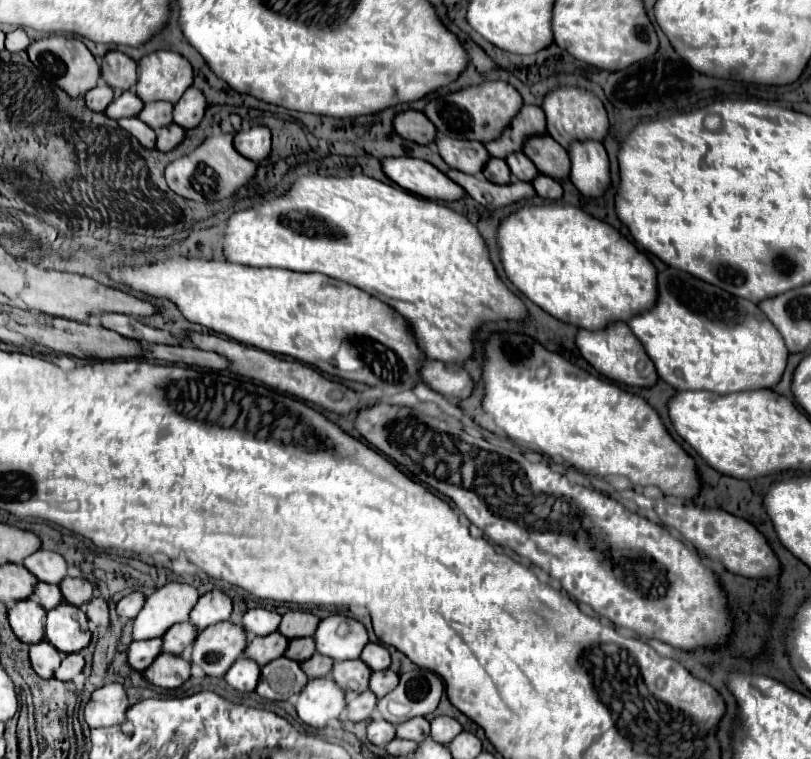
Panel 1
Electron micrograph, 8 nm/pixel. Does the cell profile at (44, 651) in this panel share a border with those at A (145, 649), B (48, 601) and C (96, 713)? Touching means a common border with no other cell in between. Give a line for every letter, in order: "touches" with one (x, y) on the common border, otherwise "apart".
A: apart
B: apart
C: apart

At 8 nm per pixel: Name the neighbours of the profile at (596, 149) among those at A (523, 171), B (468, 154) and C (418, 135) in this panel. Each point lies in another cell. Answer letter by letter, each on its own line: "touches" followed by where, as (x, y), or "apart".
A: apart
B: apart
C: apart

